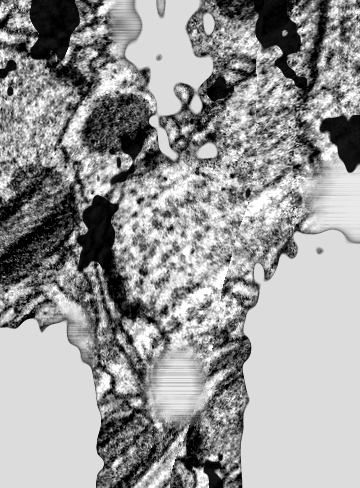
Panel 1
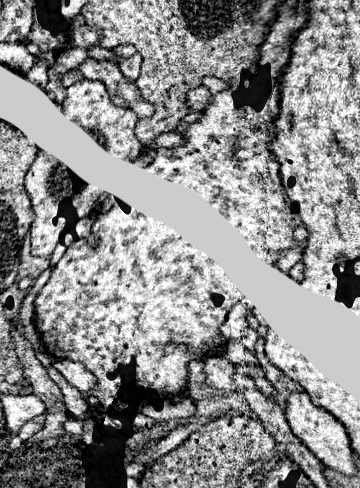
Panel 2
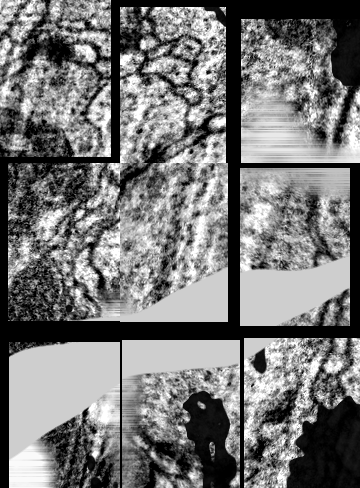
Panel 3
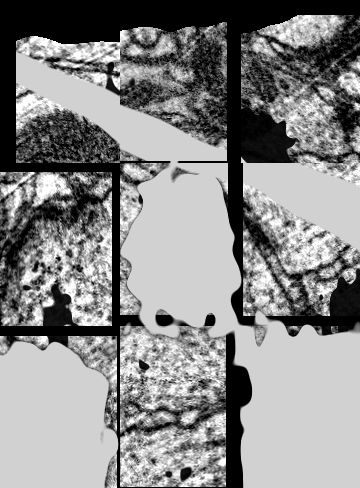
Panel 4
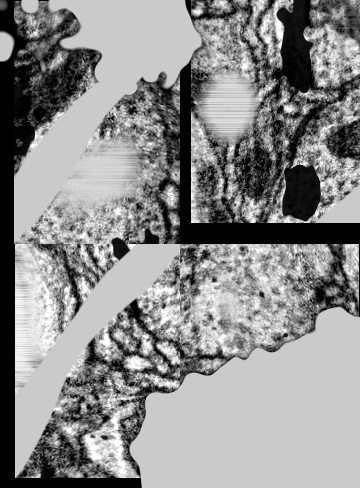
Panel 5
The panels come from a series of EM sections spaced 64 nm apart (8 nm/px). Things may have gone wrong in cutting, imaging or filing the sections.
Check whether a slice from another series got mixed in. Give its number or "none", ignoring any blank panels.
none

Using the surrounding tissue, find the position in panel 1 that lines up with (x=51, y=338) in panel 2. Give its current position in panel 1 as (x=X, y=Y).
(x=119, y=289)

